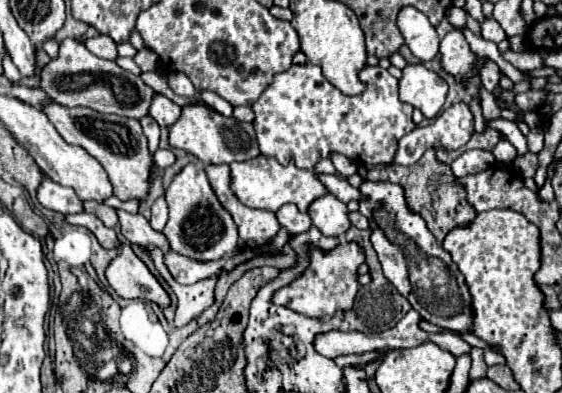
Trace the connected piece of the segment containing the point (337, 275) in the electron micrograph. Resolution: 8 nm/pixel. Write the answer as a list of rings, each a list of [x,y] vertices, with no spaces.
[[[357,242],[339,244],[329,252],[311,246],[309,248],[309,266],[307,266],[307,270],[301,276],[297,276],[291,284],[279,288],[273,294],[271,302],[277,304],[277,306],[287,306],[287,308],[291,308],[299,314],[305,314],[305,316],[317,318],[317,320],[333,318],[337,312],[347,312],[347,310],[353,308],[355,294],[359,290],[357,268],[363,262],[365,262],[365,252]]]

